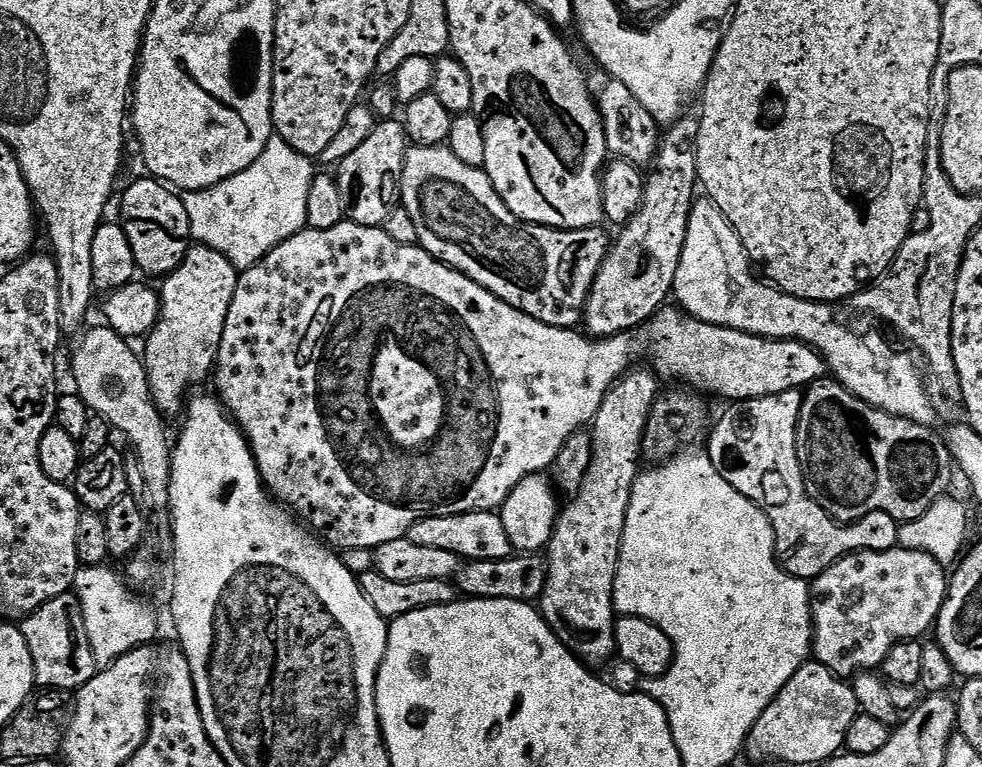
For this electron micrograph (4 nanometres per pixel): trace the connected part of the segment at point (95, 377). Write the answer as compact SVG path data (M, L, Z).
M99 326L92 328L76 344L76 349L72 352L72 380L76 383L75 391L78 393L84 405L95 415L101 416L113 429L116 428L133 444L132 452L136 455L136 468L140 471L140 480L144 483L144 496L142 500L149 509L153 508L161 514L168 510L168 486L170 482L170 470L172 469L172 454L170 436L164 429L165 420L156 408L156 403L152 400L150 386L148 385L148 375L144 369L144 361L132 349L133 345L120 336L113 328Z

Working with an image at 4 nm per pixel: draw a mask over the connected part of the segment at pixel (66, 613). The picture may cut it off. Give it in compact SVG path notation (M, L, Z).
M76 595L59 596L46 602L38 610L19 621L18 627L30 646L30 658L34 658L34 674L37 685L44 690L79 690L97 674L94 654L82 616L82 606Z

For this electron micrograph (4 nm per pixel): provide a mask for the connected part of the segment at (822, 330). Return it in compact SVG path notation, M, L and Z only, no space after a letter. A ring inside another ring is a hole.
M700 199L690 210L686 242L672 287L675 303L683 311L702 322L765 336L767 340L800 340L816 349L827 371L862 402L919 424L935 425L936 412L918 364L916 369L906 353L896 353L892 348L882 349L879 356L854 329L832 317L831 303L803 300L781 292L763 279L756 280L748 252L722 210L713 200Z

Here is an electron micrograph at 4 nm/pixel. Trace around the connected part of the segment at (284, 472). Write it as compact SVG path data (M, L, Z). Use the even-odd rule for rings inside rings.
M345 218L338 226L330 226L330 230L314 230L307 226L304 227L298 234L286 238L286 242L274 246L274 250L270 250L270 254L263 256L252 268L245 268L239 273L234 298L228 303L228 313L222 330L220 349L216 355L214 380L216 376L217 390L215 389L215 391L218 393L218 399L224 405L228 415L235 420L240 431L244 433L244 437L248 439L248 446L252 449L252 456L256 459L256 466L260 471L260 480L272 499L283 504L297 520L307 525L315 535L319 536L325 544L333 549L343 550L354 546L362 546L363 548L374 550L378 546L382 546L382 542L405 539L410 526L414 526L414 522L418 522L422 518L453 516L463 512L490 512L499 509L505 498L510 494L510 490L522 478L551 469L555 465L556 455L559 454L565 441L576 431L591 425L592 420L598 414L599 407L602 406L604 395L617 380L637 363L635 362L636 340L634 337L635 335L632 332L620 332L617 336L593 338L580 330L555 328L549 324L538 322L524 312L514 310L514 306L502 302L494 294L490 294L490 290L478 286L478 282L466 278L461 272L454 271L447 264L443 264L441 260L434 259L426 249L416 244L394 242L394 238L390 238L390 234L386 234L383 227L367 228L366 226L358 226Z

